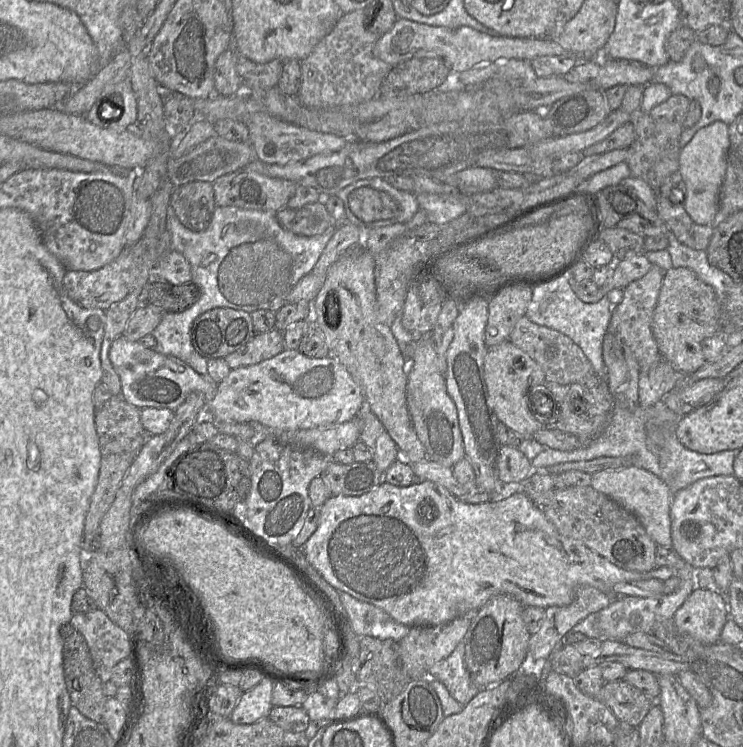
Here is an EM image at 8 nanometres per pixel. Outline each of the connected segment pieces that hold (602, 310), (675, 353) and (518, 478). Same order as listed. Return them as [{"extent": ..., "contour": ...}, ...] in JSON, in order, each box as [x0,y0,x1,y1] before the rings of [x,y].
[{"extent":[525,271,612,377],"contour":[[[569,271],[554,281],[533,288],[532,298],[525,315],[535,324],[546,326],[568,336],[581,348],[594,371],[600,377],[605,377],[603,338],[611,319],[612,304],[606,297],[596,303],[582,302],[569,284],[571,277],[573,277],[572,271]]]},{"extent":[652,267,722,374],"contour":[[[672,267],[667,270],[664,273],[658,301],[653,312],[652,333],[663,359],[668,361],[674,369],[684,374],[696,372],[706,363],[702,341],[715,334],[722,334],[720,333],[720,303],[714,289],[688,268]]]},{"extent":[496,446,533,483],"contour":[[[502,446],[496,460],[496,471],[503,483],[520,483],[532,473],[533,467],[518,448]]]}]

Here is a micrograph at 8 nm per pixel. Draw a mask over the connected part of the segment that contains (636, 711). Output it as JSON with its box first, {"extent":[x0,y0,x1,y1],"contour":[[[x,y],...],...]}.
{"extent":[594,680,657,728],"contour":[[[623,680],[605,682],[594,698],[607,706],[619,721],[636,728],[657,702]]]}

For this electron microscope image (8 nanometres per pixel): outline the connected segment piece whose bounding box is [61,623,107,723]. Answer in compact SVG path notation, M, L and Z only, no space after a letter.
M70 623L61 627L61 637L63 641L63 674L71 705L86 718L103 723L103 708L107 698L103 694L103 682L94 670L85 639Z

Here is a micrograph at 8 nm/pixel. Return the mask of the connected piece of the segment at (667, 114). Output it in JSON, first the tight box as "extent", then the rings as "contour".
{"extent":[626,95,690,193],"contour":[[[682,95],[670,96],[649,112],[634,115],[635,139],[627,148],[626,163],[631,175],[644,180],[658,193],[664,181],[679,171],[681,147],[679,139],[683,132],[683,122],[689,109],[690,100]]]}

